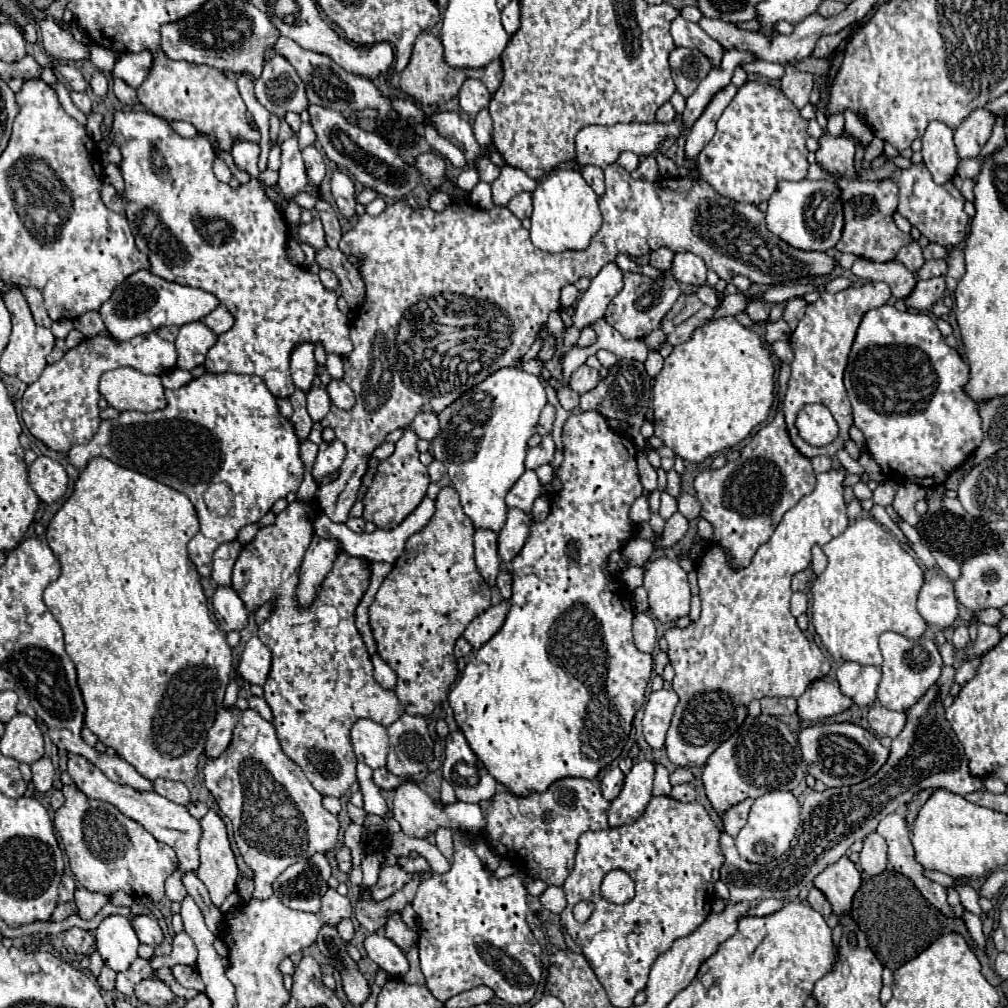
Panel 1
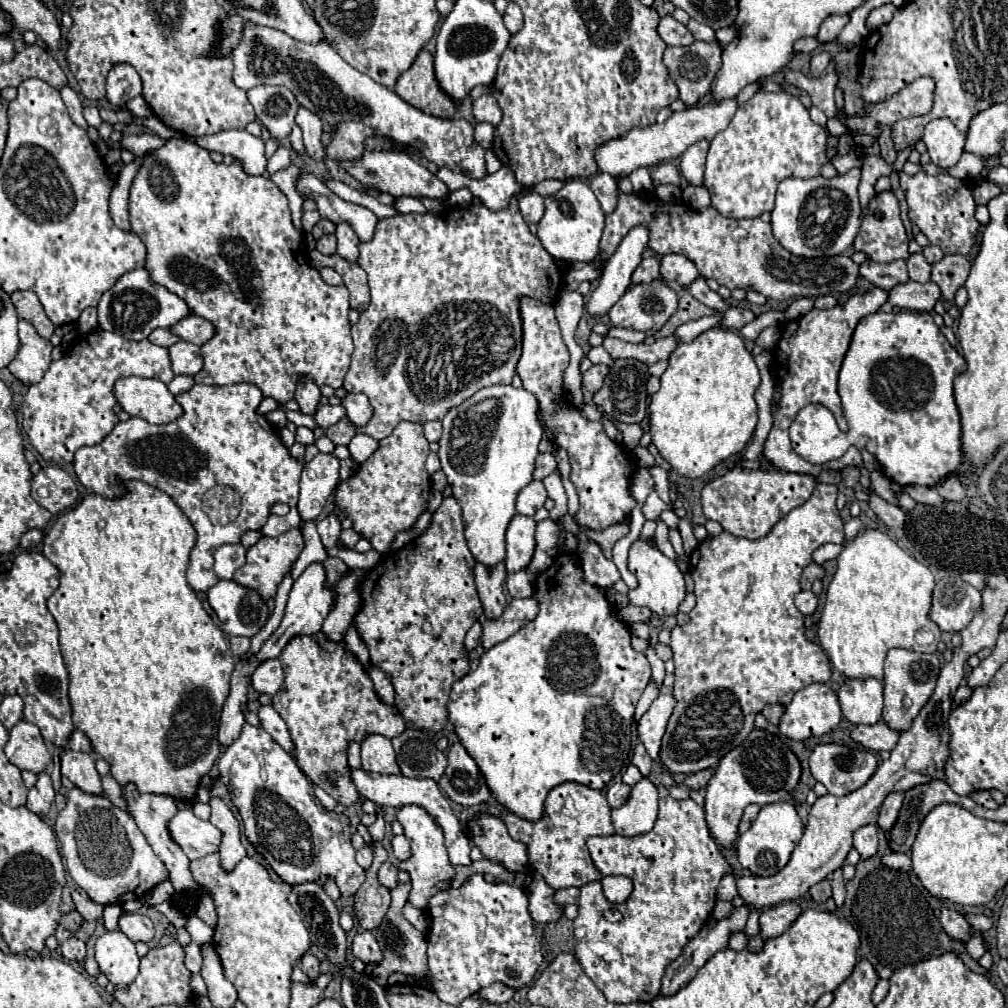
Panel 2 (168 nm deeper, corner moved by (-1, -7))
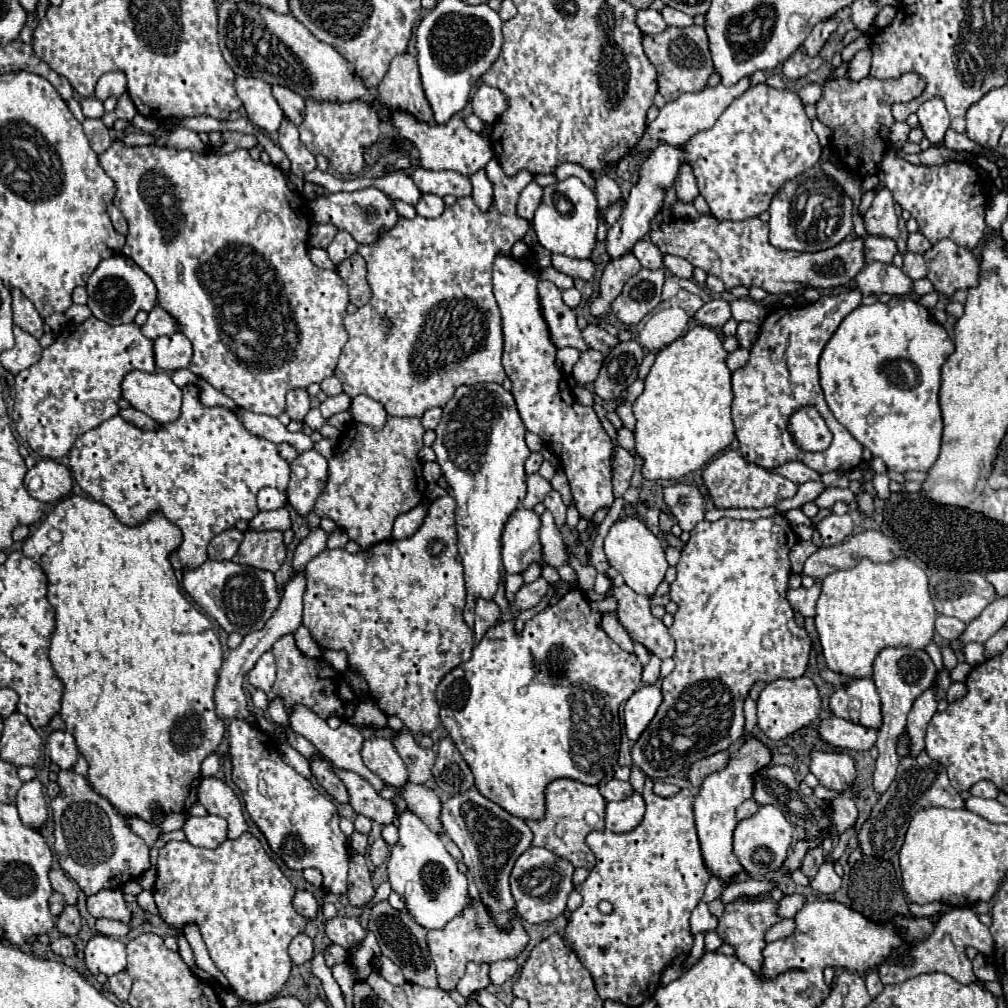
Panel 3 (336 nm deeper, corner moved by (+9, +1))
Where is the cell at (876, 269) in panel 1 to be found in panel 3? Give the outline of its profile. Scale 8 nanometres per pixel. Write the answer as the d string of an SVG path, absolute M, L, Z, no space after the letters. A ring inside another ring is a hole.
M867 236L865 238L865 260L867 262L885 262L889 264L897 252L895 240L883 236Z

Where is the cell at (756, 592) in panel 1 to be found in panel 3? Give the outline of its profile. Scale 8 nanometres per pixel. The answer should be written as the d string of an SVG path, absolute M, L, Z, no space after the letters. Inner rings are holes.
M771 516L771 518L759 518L759 520L733 520L733 518L721 518L717 522L699 522L693 530L691 530L691 538L687 542L687 546L681 552L681 558L677 562L677 578L671 584L671 600L679 606L677 614L675 614L675 622L669 628L671 636L677 642L673 660L675 660L675 670L663 678L663 702L655 714L655 718L649 722L649 726L645 728L645 732L639 736L639 740L635 742L633 750L631 750L631 758L633 764L649 778L667 778L673 774L679 774L683 770L687 770L691 764L695 764L697 760L703 760L711 754L717 754L721 750L731 748L741 736L743 736L743 726L745 726L745 718L743 718L743 700L749 694L749 688L757 682L757 680L765 680L765 682L773 682L779 678L799 678L805 674L807 670L807 660L809 660L809 652L811 652L811 638L805 632L805 628L799 628L795 624L793 618L793 608L787 602L787 580L791 574L791 566L789 566L789 550L795 546L797 536L793 532L793 528L789 526L789 522L785 520L785 516Z

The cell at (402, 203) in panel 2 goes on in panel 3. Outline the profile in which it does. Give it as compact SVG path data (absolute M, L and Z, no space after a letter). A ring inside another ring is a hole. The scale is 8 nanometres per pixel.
M425 194L415 208L417 208L417 212L419 212L423 218L437 218L437 216L441 216L445 204L443 204L443 200L441 200L439 196Z

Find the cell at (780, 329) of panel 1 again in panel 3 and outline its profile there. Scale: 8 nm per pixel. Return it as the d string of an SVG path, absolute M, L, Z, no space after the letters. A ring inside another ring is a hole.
M738 348L734 352L730 352L726 358L726 364L731 372L745 366L749 358L749 349Z

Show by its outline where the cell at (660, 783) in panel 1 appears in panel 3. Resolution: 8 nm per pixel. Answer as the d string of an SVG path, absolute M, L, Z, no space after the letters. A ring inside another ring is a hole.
M641 686L637 688L629 700L625 702L625 732L629 740L637 740L637 736L647 728L647 724L653 720L659 704L663 702L659 686Z

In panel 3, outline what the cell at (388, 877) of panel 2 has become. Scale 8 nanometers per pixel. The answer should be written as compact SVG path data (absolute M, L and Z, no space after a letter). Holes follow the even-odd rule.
M377 838L373 844L371 844L371 862L375 866L379 866L381 862L385 862L389 856L389 846L385 844L383 838Z

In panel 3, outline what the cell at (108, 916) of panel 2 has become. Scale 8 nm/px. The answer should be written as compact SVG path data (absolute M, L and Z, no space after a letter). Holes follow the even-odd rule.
M101 918L97 920L97 932L105 934L105 936L115 936L115 938L121 938L129 932L129 927L119 920L111 920L111 918Z

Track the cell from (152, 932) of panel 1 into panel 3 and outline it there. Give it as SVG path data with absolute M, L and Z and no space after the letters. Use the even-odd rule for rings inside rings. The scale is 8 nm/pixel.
M99 890L97 894L87 896L87 910L95 918L113 918L125 924L131 920L131 912L121 890Z

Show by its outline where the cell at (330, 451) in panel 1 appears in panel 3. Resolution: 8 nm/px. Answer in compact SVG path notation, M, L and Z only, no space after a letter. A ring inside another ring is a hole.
M307 450L297 456L290 464L290 469L287 500L297 514L307 516L313 510L317 496L325 488L329 476L327 460L317 450Z

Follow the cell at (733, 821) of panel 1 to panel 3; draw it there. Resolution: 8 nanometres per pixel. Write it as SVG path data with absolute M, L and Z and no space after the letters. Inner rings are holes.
M745 800L739 808L737 808L737 820L745 820L749 816L753 816L759 810L759 804L755 800Z

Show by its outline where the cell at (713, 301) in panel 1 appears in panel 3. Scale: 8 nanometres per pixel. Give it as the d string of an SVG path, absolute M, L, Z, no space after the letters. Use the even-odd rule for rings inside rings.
M665 254L665 256L663 256L663 266L665 266L671 274L675 274L677 278L693 278L693 266L691 266L685 258Z

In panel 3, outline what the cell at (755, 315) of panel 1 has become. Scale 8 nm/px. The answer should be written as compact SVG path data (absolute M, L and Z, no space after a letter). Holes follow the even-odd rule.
M715 298L707 304L703 304L695 314L693 314L695 322L709 326L709 328L721 328L729 318L731 318L731 310L729 310L729 302L723 298Z

